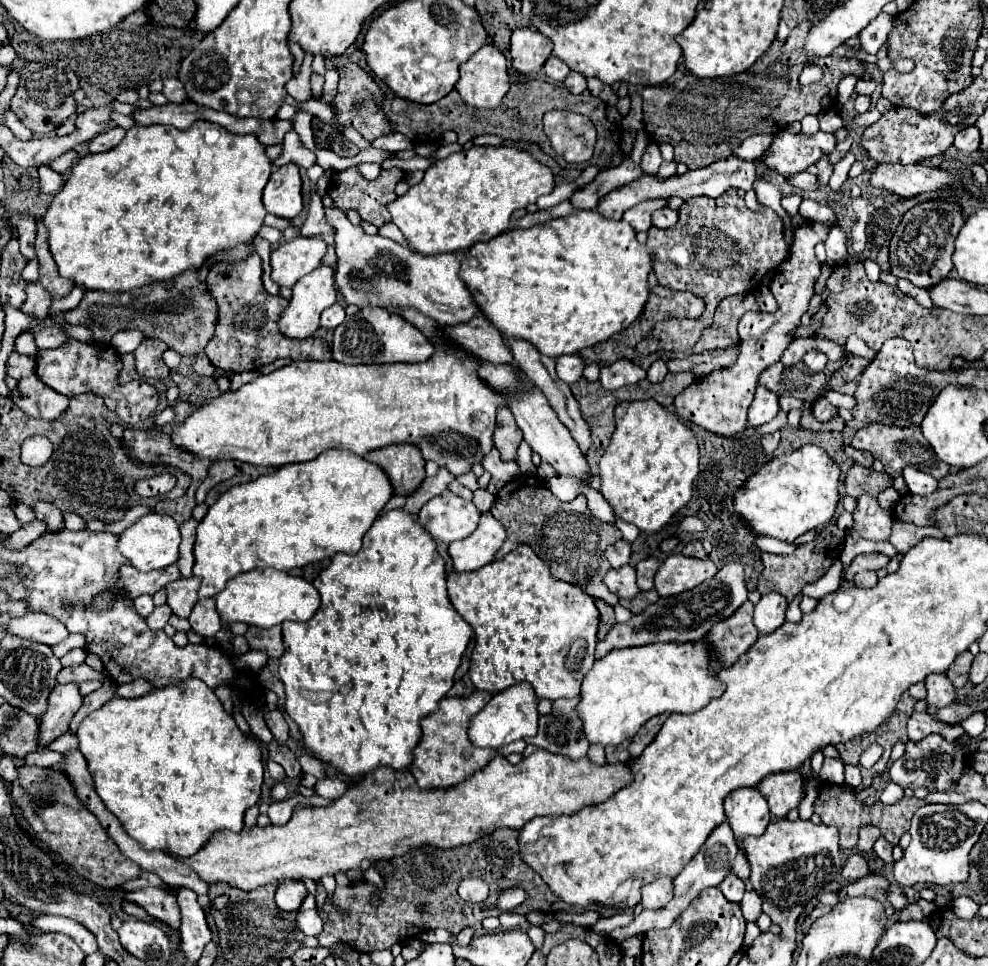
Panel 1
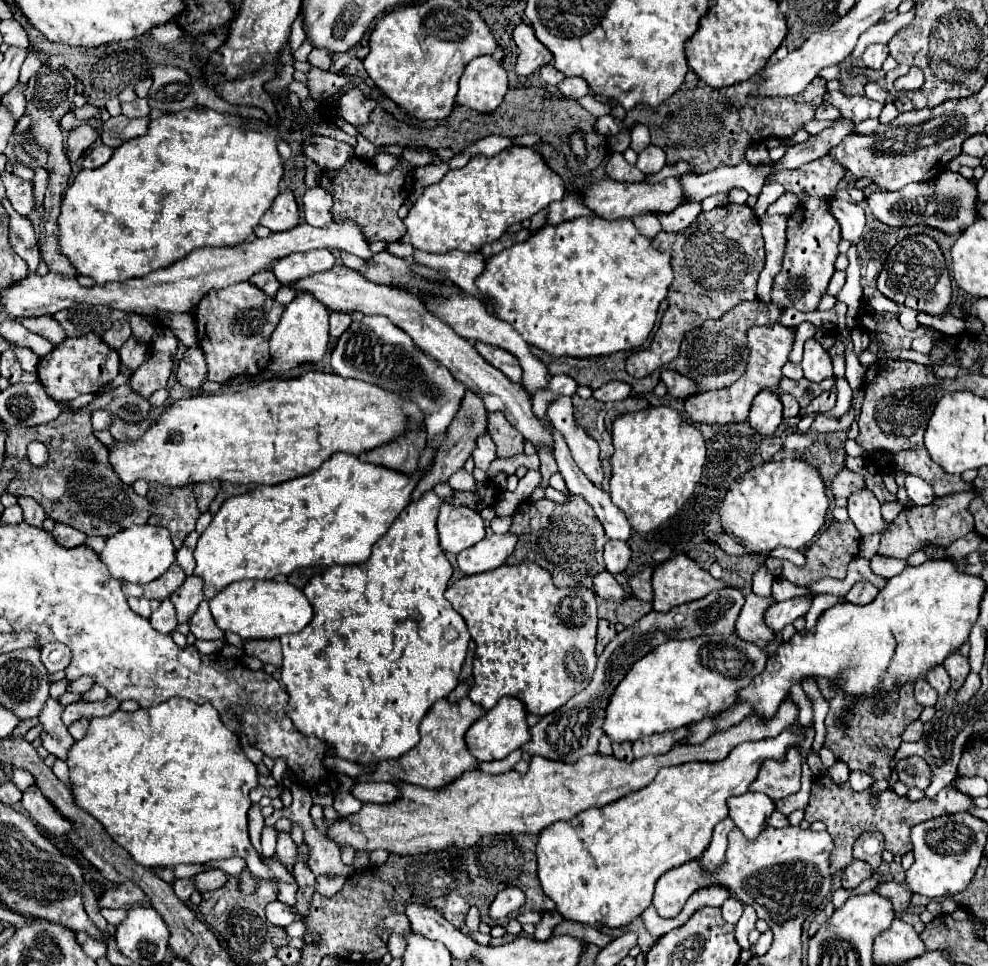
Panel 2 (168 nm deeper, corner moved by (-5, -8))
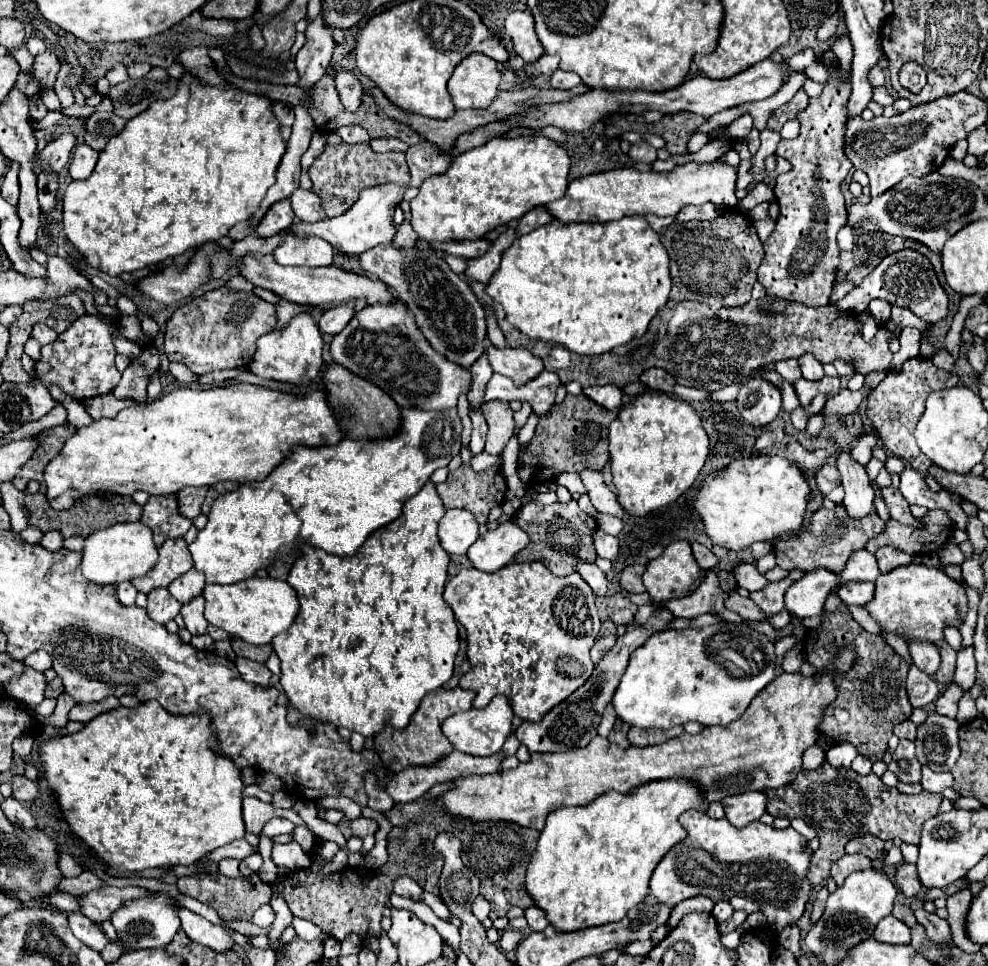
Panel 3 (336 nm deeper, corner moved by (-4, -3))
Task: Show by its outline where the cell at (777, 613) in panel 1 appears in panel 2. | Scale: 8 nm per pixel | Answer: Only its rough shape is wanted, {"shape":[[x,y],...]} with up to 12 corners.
{"shape":[[812,598],[776,602],[766,612],[774,632],[806,616]]}

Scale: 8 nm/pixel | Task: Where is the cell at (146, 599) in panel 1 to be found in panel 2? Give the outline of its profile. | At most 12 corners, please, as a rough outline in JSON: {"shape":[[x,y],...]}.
{"shape":[[128,598],[128,604],[142,618],[150,618],[146,598]]}

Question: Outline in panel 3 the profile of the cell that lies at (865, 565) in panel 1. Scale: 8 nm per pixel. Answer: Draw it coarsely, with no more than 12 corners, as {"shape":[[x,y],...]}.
{"shape":[[895,547],[875,553],[881,573],[909,565],[911,557]]}

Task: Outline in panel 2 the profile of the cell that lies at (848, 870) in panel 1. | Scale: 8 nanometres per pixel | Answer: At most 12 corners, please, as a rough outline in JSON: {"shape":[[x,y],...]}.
{"shape":[[852,860],[842,870],[842,888],[854,890],[872,876],[870,864]]}

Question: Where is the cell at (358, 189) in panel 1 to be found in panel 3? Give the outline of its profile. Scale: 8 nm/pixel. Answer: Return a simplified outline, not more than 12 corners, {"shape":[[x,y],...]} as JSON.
{"shape":[[327,145],[309,167],[327,217],[367,187],[409,185],[405,153]]}

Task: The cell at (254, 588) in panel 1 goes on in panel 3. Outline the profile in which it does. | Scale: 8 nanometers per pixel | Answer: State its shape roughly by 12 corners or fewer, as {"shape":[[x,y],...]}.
{"shape":[[287,581],[207,585],[205,619],[267,645],[297,617]]}

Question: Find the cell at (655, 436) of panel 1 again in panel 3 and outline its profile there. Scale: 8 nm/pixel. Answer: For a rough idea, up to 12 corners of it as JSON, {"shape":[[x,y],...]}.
{"shape":[[645,391],[609,425],[619,505],[661,509],[709,437],[687,401]]}

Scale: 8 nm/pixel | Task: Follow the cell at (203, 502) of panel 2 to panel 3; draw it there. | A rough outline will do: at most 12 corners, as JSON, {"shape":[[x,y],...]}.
{"shape":[[187,487],[177,493],[181,515],[201,513],[207,487]]}

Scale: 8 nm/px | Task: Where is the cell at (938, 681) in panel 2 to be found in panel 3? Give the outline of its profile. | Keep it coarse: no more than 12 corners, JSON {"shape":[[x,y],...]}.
{"shape":[[909,643],[915,665],[927,675],[941,667],[939,647]]}

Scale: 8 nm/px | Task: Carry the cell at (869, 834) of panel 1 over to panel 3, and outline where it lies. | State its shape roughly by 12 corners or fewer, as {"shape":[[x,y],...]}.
{"shape":[[861,835],[847,843],[847,853],[863,853],[873,861],[883,857],[883,841]]}

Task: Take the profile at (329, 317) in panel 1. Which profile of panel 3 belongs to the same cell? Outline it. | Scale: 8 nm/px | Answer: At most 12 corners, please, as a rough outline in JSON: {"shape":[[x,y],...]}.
{"shape":[[349,305],[327,309],[319,327],[321,333],[337,335],[351,321]]}

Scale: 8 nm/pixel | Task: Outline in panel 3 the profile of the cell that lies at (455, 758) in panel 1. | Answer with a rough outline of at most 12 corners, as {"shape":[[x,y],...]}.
{"shape":[[475,691],[425,695],[403,731],[387,725],[375,749],[391,773],[453,753],[441,725],[473,709]]}

